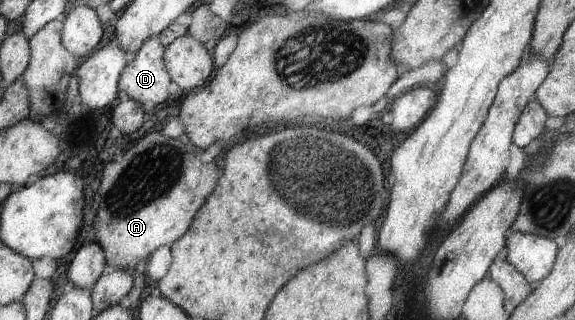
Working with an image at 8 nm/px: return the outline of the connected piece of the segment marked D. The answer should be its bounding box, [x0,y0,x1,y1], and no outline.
[121,23,187,105]

